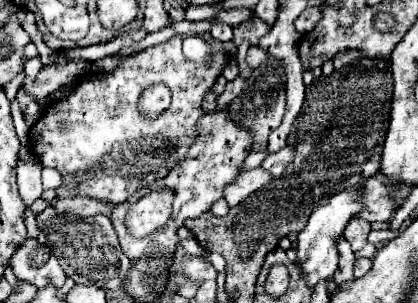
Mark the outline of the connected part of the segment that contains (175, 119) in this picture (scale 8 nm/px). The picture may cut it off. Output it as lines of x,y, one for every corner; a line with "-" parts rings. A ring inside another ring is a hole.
174,36
164,44
126,58
112,74
86,76
66,100
50,104
44,118
30,128
28,142
44,168
54,168
62,174
64,180
56,188
58,198
88,196
122,204
138,188
164,178
192,146
196,120
204,116
200,102
228,62
222,44
212,46
212,50
214,64
190,64
182,54
180,36
-
158,82
170,88
172,104
158,120
148,122
138,114
136,104
142,90
-
62,120
66,122
64,128
60,128

